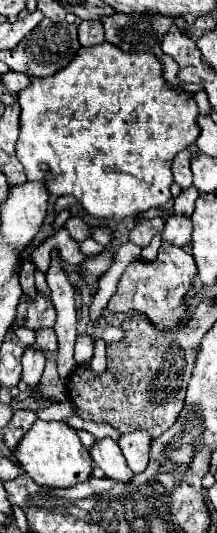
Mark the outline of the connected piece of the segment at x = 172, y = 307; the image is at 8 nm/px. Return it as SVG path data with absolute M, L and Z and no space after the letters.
M165 243L159 249L159 255L155 261L133 261L129 263L129 267L123 271L119 285L117 285L117 293L109 299L107 309L111 313L129 313L129 311L139 311L145 313L149 317L149 321L157 327L157 329L175 329L177 325L181 325L187 319L187 305L185 305L185 297L189 293L189 289L193 287L197 279L197 265L193 255L187 249L181 249L177 245Z

